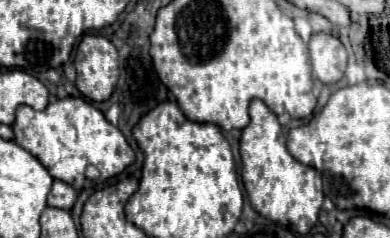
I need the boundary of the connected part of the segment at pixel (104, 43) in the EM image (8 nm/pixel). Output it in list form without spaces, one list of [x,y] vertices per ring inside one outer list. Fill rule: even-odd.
[[[86,34],[78,44],[76,56],[76,88],[92,102],[104,102],[118,82],[118,50],[104,36]]]

